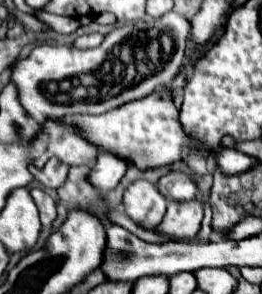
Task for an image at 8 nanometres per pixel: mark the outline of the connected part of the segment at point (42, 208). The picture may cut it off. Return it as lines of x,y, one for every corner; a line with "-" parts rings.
31,189
31,197
39,209
39,215
41,215
41,223
45,227
51,227
51,223
57,219
57,207
53,203
53,199
41,191
41,189

